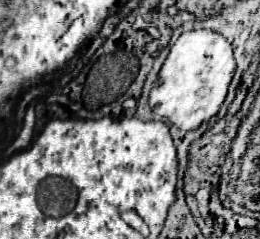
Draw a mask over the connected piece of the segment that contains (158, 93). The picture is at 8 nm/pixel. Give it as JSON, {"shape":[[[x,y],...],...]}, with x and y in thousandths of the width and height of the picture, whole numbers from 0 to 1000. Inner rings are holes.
{"shape":[[[731,126],[700,134],[692,159],[654,201],[646,243],[631,251],[608,335],[577,377],[577,452],[646,494],[692,544],[746,544],[777,510],[838,477],[869,393],[877,351],[900,301],[892,192],[862,151],[815,126]]]}

